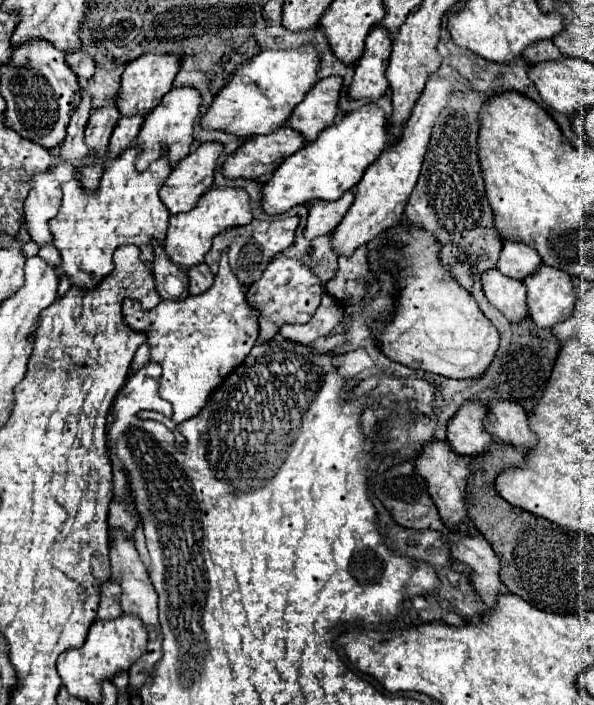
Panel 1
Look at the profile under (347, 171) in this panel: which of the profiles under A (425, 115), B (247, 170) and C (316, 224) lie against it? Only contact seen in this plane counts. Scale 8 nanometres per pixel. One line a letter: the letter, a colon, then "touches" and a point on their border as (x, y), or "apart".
A: touches (372, 163)
B: touches (283, 161)
C: touches (330, 200)

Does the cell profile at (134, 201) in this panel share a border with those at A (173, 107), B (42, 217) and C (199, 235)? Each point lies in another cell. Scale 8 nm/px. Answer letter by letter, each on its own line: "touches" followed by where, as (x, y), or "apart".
A: touches (151, 162)
B: touches (59, 207)
C: touches (167, 229)

